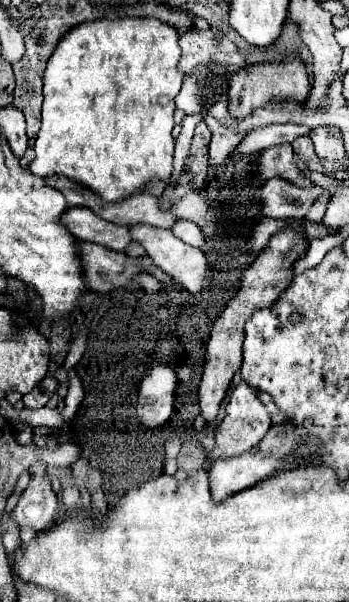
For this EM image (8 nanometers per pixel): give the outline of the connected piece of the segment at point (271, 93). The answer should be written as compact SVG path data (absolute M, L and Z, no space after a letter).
M287 54L283 64L253 64L247 70L239 70L229 80L229 112L235 118L247 118L253 110L265 106L267 102L295 100L305 102L309 96L311 84L307 80L305 66L295 54Z

